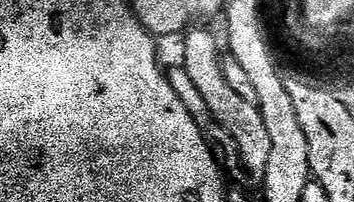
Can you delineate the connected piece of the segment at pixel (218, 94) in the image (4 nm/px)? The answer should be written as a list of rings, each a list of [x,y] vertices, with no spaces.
[[[193,28],[184,35],[185,47],[182,48],[181,54],[183,65],[187,76],[191,76],[191,81],[195,83],[196,90],[203,96],[203,101],[207,103],[207,108],[215,118],[215,120],[230,134],[232,145],[236,149],[236,157],[239,159],[240,165],[245,166],[245,170],[251,177],[257,180],[264,179],[265,169],[267,168],[267,159],[271,156],[271,136],[267,133],[267,126],[263,124],[261,109],[257,107],[256,102],[248,102],[243,100],[243,96],[239,96],[237,92],[229,84],[227,78],[223,76],[223,68],[221,60],[223,50],[217,47],[217,38],[209,30],[197,30],[201,28]]]

